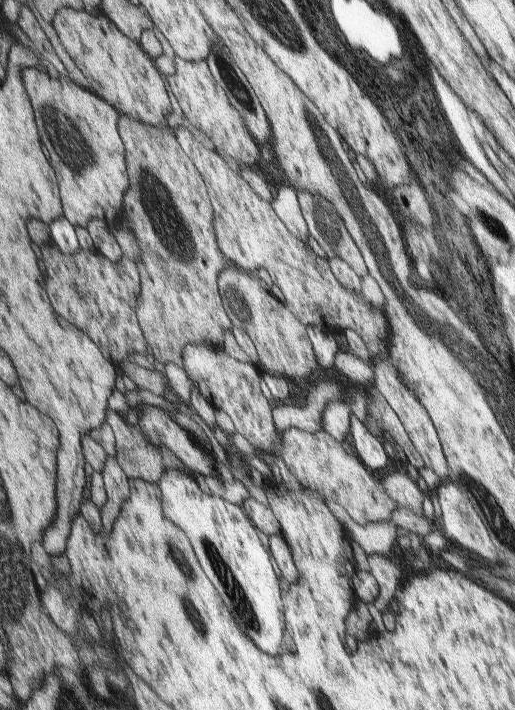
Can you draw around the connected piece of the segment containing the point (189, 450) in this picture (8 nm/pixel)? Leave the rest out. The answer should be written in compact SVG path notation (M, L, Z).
M142 404L139 407L139 415L139 425L156 446L168 446L188 468L192 468L192 472L204 477L214 476L222 479L216 463L218 458L208 450L206 442L181 428L178 420L173 418L170 412L160 407Z

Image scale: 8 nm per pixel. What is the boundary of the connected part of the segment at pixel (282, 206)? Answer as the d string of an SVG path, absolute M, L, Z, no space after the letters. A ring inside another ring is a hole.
M294 185L281 186L277 198L272 202L276 207L278 216L284 220L286 226L302 240L308 242L310 238L311 228L308 224L306 214L300 202L300 194Z

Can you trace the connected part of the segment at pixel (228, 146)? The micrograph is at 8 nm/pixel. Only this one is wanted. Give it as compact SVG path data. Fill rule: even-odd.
M179 55L174 61L176 62L176 72L174 76L168 76L168 83L185 115L186 122L204 132L220 147L220 150L224 150L240 163L250 167L258 164L262 154L256 144L256 138L242 113L228 98L226 90L218 84L208 62L185 60Z

